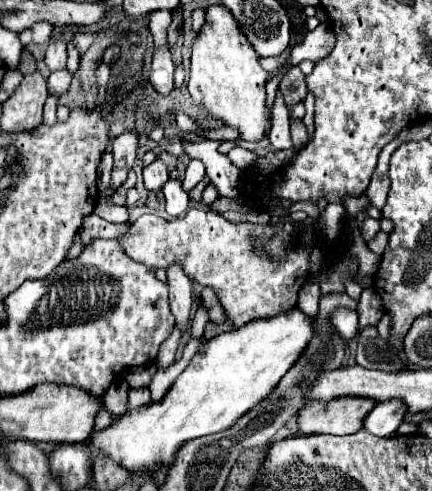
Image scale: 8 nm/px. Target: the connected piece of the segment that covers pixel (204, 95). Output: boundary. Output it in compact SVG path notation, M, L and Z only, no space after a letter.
M210 5L206 9L206 23L194 41L188 91L198 107L212 119L236 129L246 143L262 141L272 129L272 109L266 105L268 71L262 69L258 59L258 53L238 25L234 25L234 17L222 5Z

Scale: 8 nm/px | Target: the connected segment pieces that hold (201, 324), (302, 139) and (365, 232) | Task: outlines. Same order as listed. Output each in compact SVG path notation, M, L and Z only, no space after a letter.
M200 303L192 317L192 337L200 337L204 333L206 323L208 323L208 309L204 303Z
M292 119L292 125L290 125L290 133L292 133L292 143L294 143L294 149L302 149L306 143L308 143L308 131L306 131L306 125L302 119Z
M364 217L364 223L362 223L362 239L364 239L364 243L368 243L378 231L380 231L380 223L378 223L378 219Z

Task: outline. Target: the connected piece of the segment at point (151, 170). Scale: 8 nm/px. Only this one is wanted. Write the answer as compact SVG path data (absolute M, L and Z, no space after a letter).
M154 159L148 167L144 167L144 187L148 191L160 191L168 181L168 169L162 159Z

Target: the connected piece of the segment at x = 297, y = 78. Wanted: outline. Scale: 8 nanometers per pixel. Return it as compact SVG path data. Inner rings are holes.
M292 67L292 71L282 79L278 91L284 97L284 103L288 111L294 109L296 103L300 103L306 97L306 83L304 83L304 73L298 67Z

